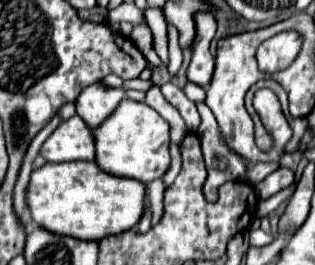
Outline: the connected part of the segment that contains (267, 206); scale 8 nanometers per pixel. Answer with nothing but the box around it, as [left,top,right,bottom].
[256,183,295,218]

